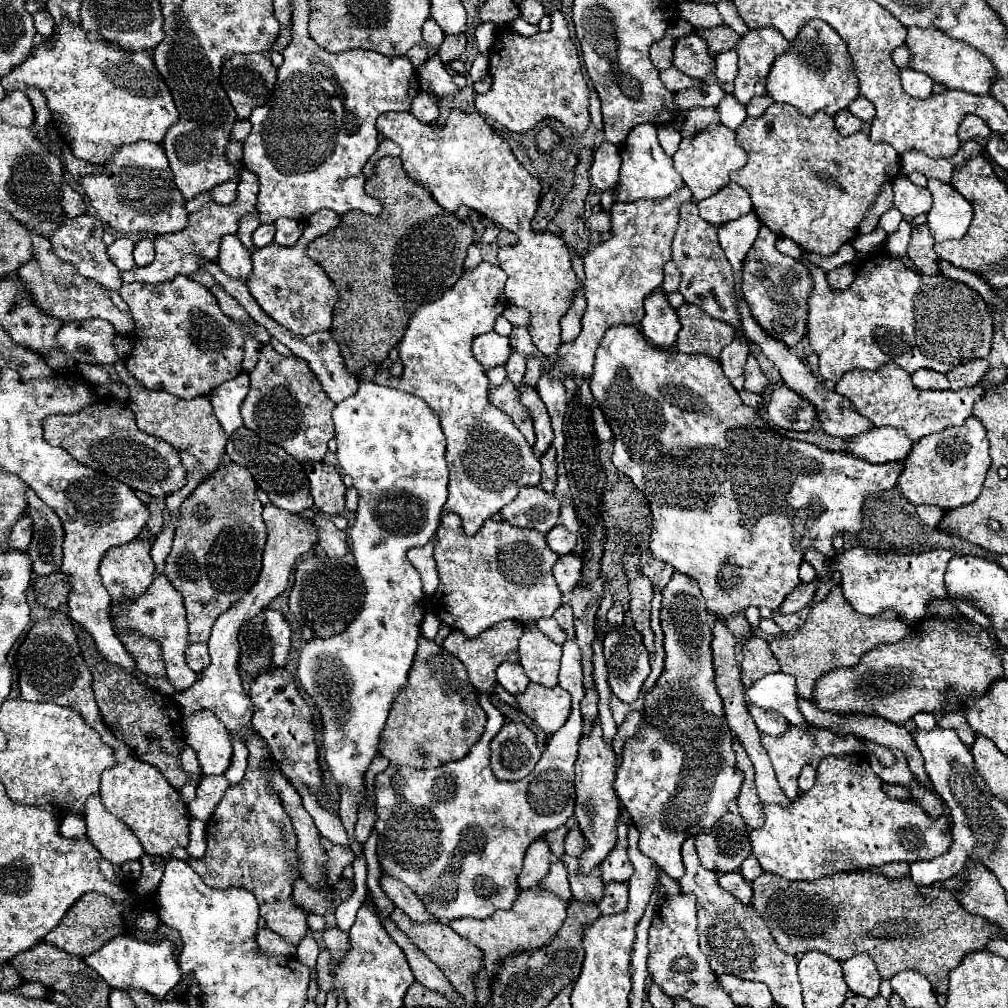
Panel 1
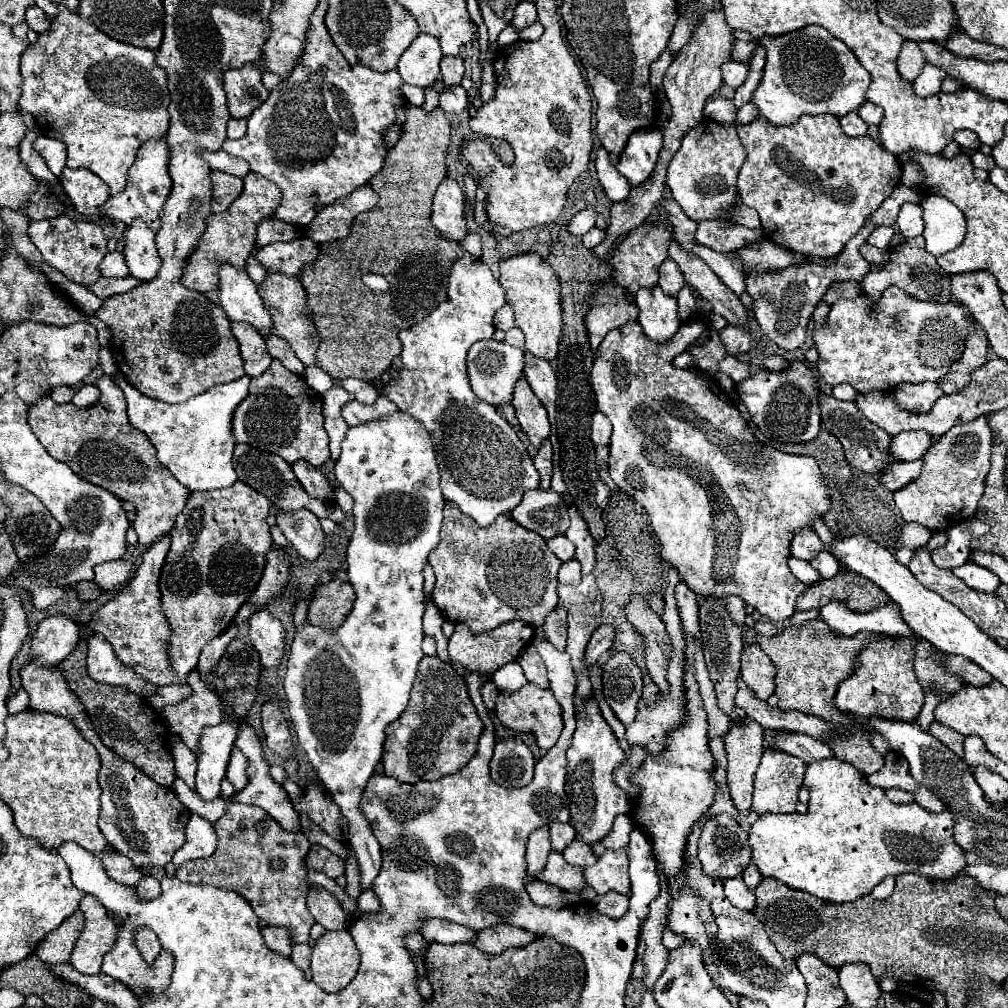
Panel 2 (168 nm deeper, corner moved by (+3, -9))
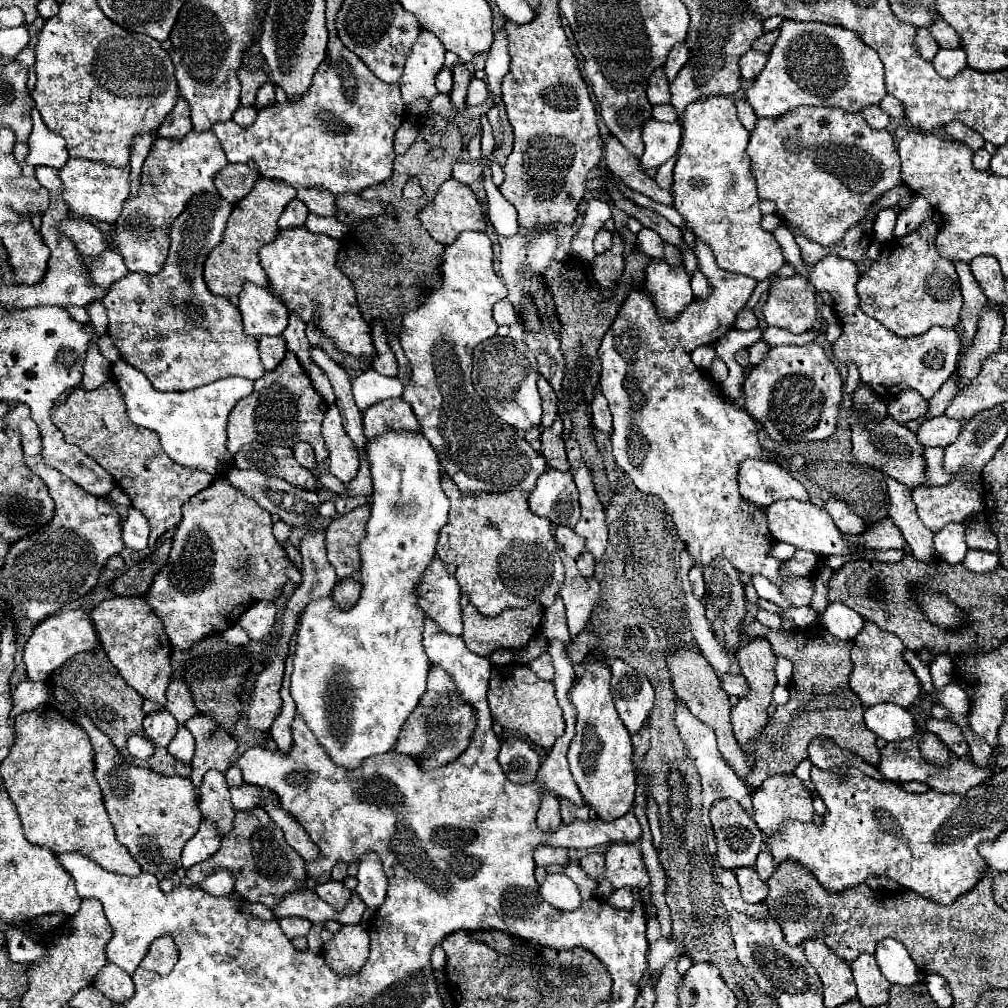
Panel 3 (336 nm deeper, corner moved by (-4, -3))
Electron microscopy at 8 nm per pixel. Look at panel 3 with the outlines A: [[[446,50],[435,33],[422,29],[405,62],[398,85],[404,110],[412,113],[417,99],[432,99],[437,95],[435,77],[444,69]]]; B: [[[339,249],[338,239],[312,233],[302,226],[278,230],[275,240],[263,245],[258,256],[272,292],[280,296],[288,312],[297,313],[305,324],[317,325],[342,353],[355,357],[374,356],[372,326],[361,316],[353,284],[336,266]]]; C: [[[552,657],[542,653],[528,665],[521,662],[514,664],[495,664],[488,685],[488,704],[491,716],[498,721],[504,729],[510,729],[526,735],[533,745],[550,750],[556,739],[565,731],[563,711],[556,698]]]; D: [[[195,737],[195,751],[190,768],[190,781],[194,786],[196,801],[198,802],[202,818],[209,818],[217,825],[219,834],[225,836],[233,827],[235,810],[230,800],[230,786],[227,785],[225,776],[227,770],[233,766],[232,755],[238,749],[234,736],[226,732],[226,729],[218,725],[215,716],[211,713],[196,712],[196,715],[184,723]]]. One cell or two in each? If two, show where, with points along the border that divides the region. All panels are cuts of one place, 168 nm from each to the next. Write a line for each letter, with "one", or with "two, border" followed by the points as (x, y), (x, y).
A: one
B: one
C: two, border (527, 666), (544, 680), (551, 681)
D: two, border (226, 773), (217, 768), (212, 768), (202, 777), (200, 799), (198, 802)

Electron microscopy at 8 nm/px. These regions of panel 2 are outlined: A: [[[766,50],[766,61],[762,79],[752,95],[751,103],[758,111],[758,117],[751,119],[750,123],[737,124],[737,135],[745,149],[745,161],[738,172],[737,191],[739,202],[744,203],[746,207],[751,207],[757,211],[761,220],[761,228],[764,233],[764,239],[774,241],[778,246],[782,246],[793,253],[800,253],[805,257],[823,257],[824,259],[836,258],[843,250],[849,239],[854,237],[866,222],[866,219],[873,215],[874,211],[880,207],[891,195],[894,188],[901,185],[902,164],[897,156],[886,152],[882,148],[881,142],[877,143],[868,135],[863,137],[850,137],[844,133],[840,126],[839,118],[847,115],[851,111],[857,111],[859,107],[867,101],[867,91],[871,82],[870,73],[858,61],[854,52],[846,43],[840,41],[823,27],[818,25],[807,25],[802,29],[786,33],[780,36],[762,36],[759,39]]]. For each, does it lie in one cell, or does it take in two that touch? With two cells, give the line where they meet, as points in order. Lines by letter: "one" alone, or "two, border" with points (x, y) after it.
A: two, border (759, 116), (775, 125), (790, 124), (803, 114), (819, 112), (828, 112), (838, 118)

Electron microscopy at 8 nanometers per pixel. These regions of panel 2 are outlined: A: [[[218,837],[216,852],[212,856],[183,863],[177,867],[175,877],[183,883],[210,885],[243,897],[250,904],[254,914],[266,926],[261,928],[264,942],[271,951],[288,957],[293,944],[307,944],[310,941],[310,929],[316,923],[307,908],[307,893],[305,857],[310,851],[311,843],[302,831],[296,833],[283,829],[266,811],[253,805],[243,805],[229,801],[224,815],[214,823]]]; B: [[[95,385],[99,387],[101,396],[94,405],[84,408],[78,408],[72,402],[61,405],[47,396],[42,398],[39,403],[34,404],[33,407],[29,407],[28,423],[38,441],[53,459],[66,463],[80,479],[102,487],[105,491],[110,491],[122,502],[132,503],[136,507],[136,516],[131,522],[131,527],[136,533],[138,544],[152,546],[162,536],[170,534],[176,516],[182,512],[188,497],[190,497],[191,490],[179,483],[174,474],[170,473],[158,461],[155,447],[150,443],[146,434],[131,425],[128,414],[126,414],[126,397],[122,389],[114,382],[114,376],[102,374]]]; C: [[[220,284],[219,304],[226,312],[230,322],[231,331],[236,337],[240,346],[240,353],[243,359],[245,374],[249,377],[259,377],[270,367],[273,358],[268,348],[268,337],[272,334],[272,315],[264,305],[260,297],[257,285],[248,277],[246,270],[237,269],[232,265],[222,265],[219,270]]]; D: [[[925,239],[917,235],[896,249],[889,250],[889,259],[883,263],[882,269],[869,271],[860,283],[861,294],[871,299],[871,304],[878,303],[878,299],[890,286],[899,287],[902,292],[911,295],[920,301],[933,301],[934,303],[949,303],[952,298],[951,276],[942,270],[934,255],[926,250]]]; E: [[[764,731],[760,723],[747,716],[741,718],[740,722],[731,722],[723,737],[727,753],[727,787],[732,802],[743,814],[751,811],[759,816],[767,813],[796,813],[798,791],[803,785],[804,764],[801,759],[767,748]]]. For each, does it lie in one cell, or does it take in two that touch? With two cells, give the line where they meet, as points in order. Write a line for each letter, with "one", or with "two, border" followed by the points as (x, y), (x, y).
A: two, border (266, 925), (286, 927), (290, 931), (293, 943)
B: one
C: two, border (231, 322), (246, 322), (266, 338)
D: one
E: two, border (766, 747), (757, 764), (753, 778), (751, 810)

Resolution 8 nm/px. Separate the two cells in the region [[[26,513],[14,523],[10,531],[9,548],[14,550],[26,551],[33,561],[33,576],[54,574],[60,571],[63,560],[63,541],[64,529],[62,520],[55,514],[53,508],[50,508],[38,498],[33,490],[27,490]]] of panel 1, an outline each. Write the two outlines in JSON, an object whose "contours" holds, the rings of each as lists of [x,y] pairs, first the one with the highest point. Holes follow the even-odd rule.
{"contours":[[[[27,490],[26,497],[26,513],[34,523],[33,539],[26,550],[33,561],[33,576],[54,574],[60,571],[63,560],[62,520],[33,490]]],[[[27,513],[23,514],[10,531],[9,548],[26,551],[33,539],[33,525],[30,516]]]]}

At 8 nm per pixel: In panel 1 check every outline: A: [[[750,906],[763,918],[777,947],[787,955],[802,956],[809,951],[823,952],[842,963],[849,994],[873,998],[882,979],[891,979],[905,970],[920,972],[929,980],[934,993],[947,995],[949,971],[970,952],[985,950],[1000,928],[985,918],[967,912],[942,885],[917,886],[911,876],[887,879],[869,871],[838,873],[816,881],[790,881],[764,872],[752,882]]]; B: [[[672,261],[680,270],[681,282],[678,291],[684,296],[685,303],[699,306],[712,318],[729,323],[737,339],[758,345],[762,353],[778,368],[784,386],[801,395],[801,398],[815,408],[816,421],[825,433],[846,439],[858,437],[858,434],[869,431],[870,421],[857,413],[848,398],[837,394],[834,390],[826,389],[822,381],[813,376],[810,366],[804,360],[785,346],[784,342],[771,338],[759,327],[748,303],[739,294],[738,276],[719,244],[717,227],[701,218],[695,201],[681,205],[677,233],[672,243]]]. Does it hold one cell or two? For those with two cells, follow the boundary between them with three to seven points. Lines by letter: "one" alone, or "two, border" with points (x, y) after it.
A: two, border (841, 962), (855, 953), (864, 952), (874, 962), (878, 976), (881, 979)
B: two, border (739, 294), (737, 296), (737, 314), (740, 318), (741, 330), (748, 341)

